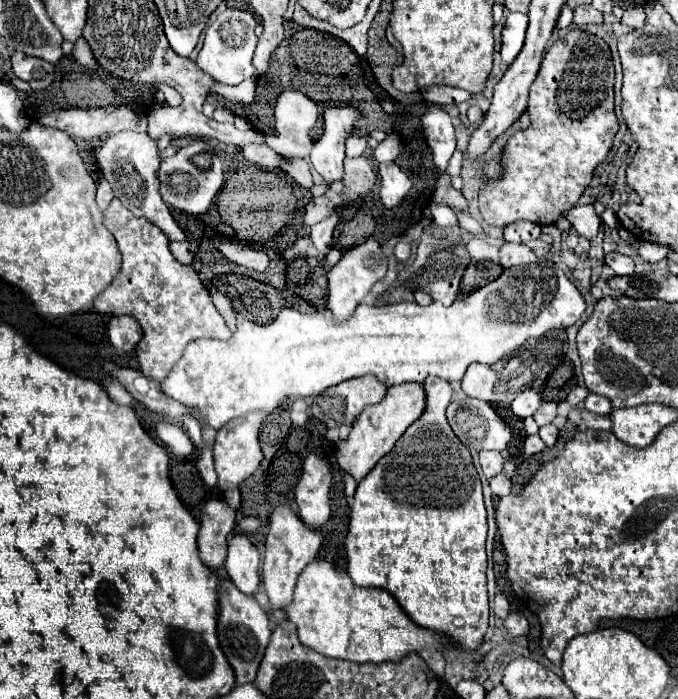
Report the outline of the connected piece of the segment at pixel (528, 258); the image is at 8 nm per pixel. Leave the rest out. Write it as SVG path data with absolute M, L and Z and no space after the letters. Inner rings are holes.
M504 242L500 248L500 264L504 268L512 268L512 266L522 266L522 264L532 264L536 262L536 254L524 246L524 244L516 244L516 242Z

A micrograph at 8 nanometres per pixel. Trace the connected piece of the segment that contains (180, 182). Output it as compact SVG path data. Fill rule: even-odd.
M192 140L188 146L180 148L174 156L168 156L168 158L162 160L160 170L158 170L158 178L160 178L160 194L162 194L162 198L168 206L190 212L190 214L204 214L210 208L210 204L214 202L214 196L218 194L218 190L224 184L222 160L204 140ZM198 152L210 152L212 154L212 160L214 160L212 170L200 170L190 162L190 158Z

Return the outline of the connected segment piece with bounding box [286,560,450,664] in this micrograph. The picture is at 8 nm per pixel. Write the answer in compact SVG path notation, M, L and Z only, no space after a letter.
M312 560L296 582L294 598L286 606L286 616L296 624L298 638L304 646L340 660L364 662L398 662L404 654L424 648L444 652L450 644L446 638L416 626L398 602L382 588L360 588L348 572L336 570L326 560Z

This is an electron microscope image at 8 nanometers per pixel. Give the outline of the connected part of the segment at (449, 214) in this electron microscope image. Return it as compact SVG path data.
M436 208L436 214L434 214L434 222L438 224L438 226L450 226L450 224L456 224L458 220L456 220L456 216L454 216L454 212L450 210L450 208Z

